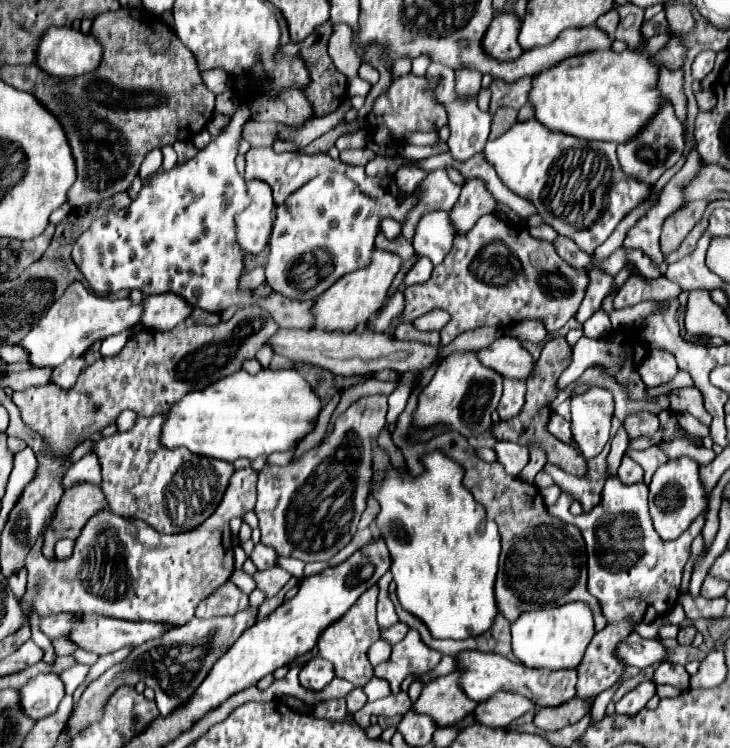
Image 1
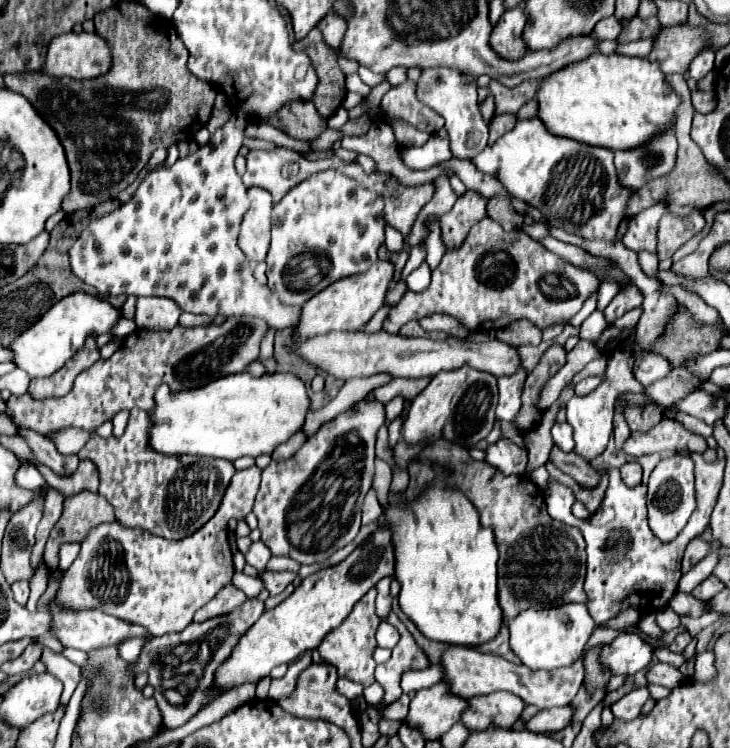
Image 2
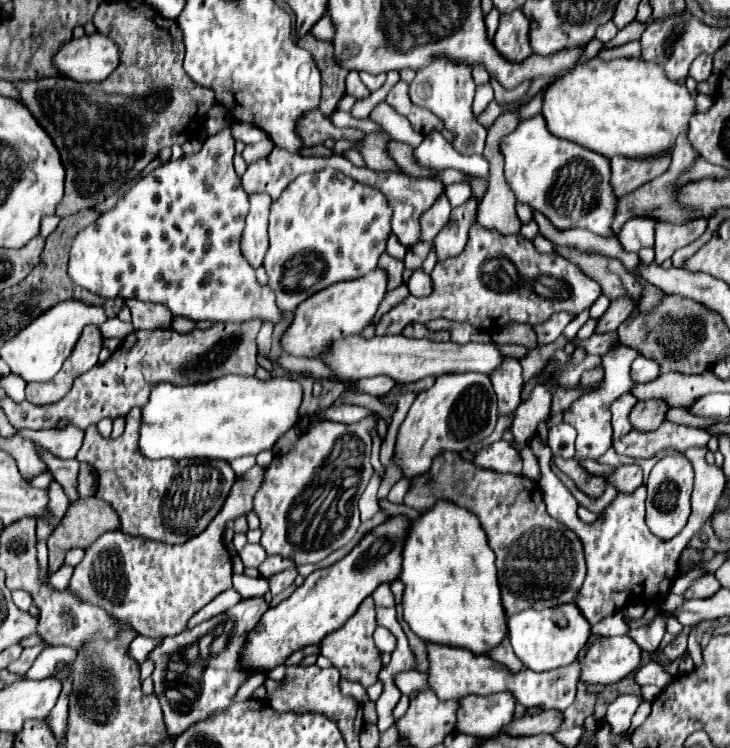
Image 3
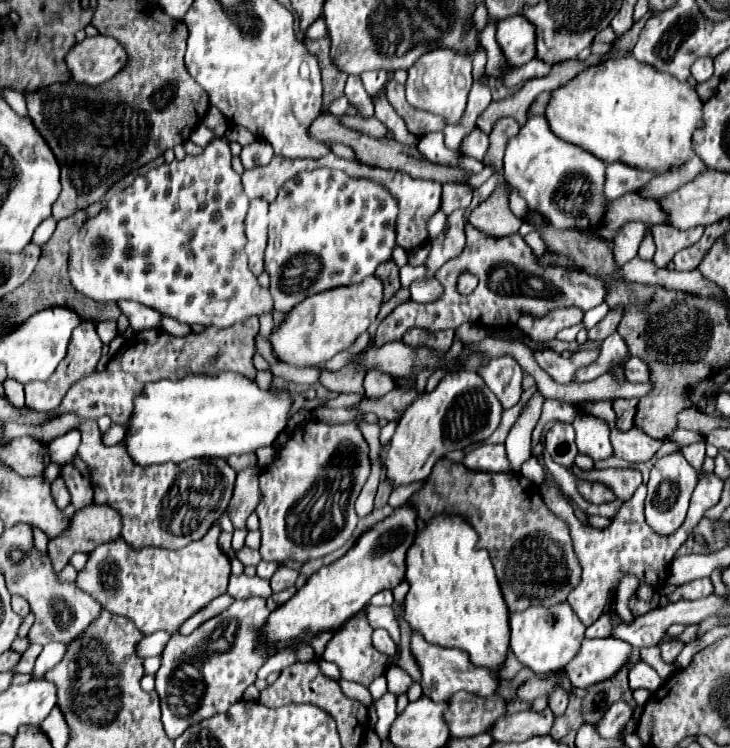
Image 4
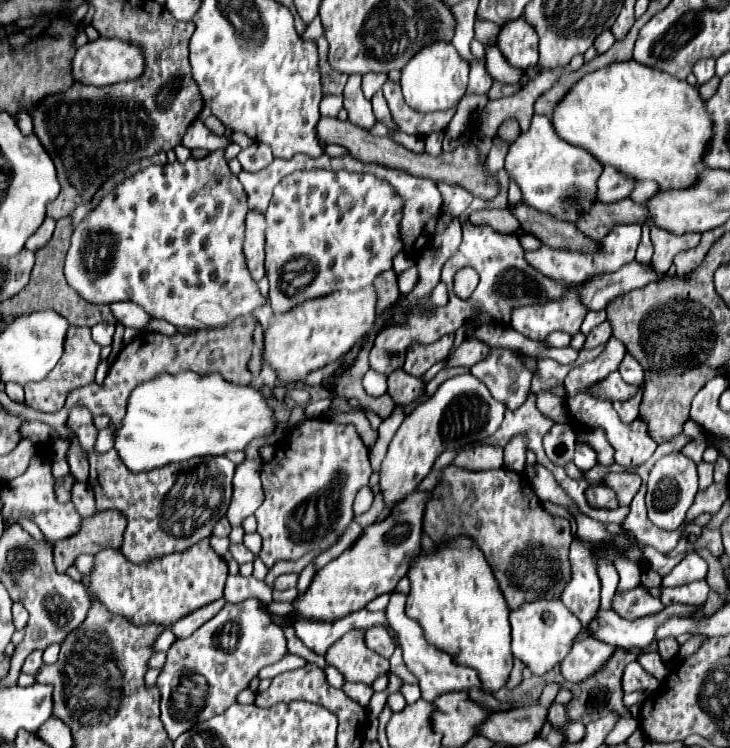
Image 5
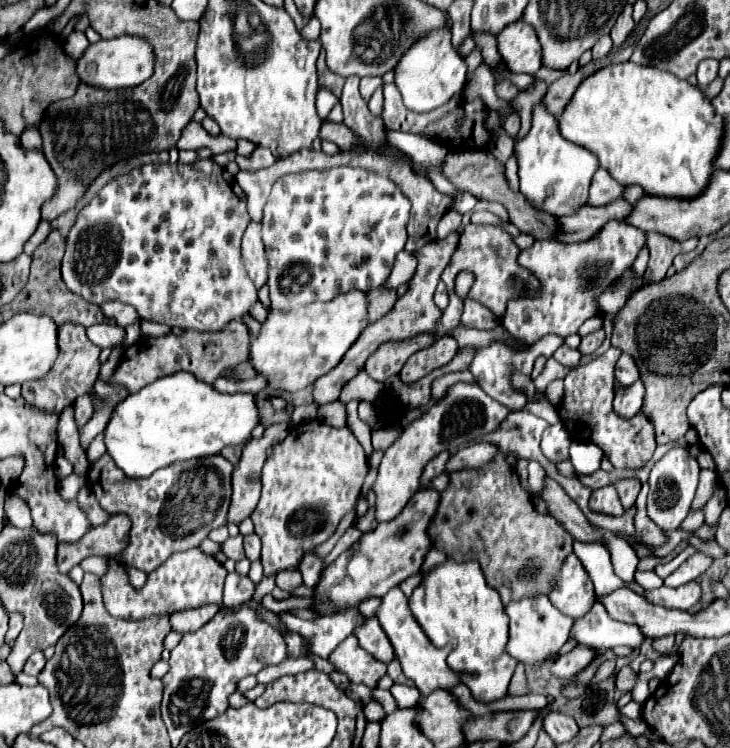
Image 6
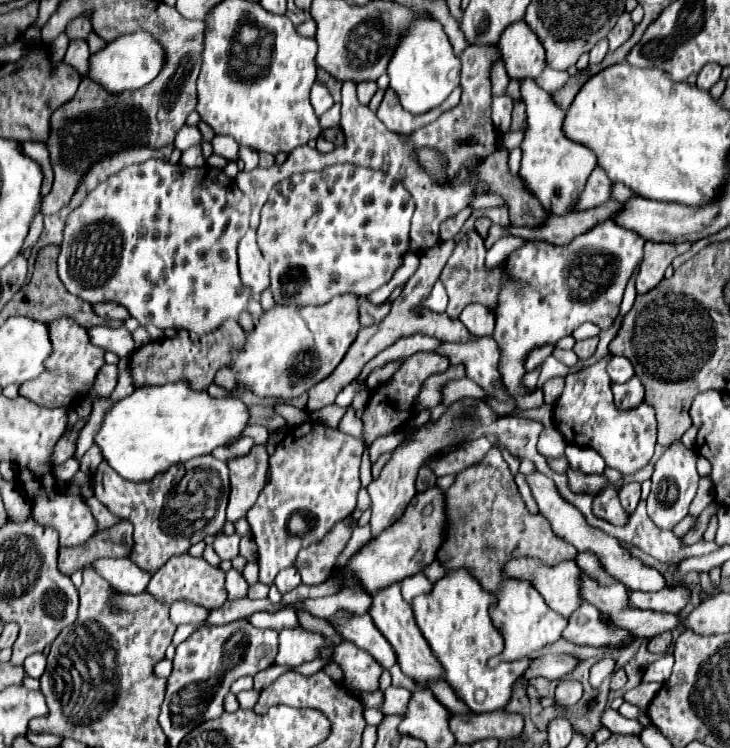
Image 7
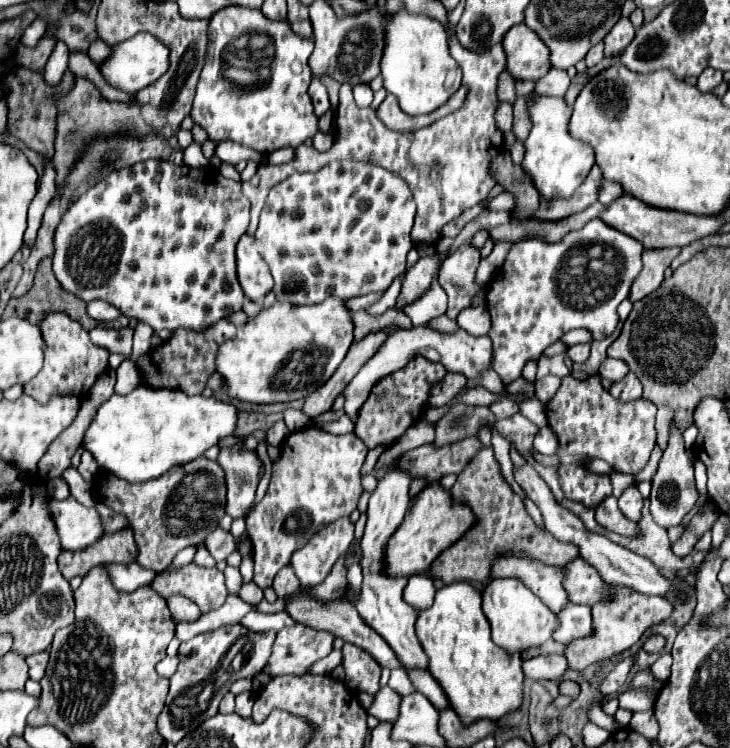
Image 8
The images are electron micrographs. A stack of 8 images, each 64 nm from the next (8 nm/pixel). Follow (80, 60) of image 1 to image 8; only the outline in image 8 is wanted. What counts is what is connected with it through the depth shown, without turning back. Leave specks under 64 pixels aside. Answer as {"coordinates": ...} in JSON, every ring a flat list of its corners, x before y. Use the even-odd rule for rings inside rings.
{"coordinates":[[138,32,136,36,112,46,112,54,98,66,104,80,118,90,136,94,138,90,156,82,168,70,168,48,148,32]]}

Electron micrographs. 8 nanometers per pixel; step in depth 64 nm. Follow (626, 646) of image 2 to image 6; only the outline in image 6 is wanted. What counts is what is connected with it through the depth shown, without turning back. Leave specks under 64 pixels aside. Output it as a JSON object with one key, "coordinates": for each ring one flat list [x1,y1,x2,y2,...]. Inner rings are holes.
{"coordinates":[[578,644,574,650,558,656,558,658,554,660,552,672,554,672,554,676,558,676,558,678,574,680,596,656,598,656,598,652,596,652,594,648,584,646,584,644]]}

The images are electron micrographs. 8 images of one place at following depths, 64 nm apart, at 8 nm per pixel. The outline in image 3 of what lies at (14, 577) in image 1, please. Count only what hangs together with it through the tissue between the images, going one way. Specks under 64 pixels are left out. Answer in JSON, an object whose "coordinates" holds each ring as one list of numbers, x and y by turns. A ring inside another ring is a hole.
{"coordinates":[[14,590,12,592,12,600,22,610,28,610,32,606,32,596,28,592,24,592,24,590]]}

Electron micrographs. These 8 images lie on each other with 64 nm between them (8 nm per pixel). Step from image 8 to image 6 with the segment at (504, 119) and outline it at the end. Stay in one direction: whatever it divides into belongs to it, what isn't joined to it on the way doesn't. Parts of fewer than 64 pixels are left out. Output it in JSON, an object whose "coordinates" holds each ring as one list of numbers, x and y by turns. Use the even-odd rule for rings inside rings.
{"coordinates":[[486,63,480,64,472,73,471,81,467,82,463,95,467,102,475,98,481,98,486,106,492,110,498,110,501,118,506,118,512,113,508,101,502,100,496,96,494,76]]}

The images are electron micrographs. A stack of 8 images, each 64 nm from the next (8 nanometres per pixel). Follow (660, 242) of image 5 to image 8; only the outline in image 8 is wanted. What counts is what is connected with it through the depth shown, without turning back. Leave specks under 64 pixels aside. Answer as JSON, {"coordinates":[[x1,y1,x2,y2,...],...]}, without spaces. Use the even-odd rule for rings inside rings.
{"coordinates":[[646,248,644,250,644,254,642,254,644,268,636,276,632,290,630,290,632,302,648,296,662,284,664,270,670,266,670,262,674,260,676,254,680,254,680,248]]}

